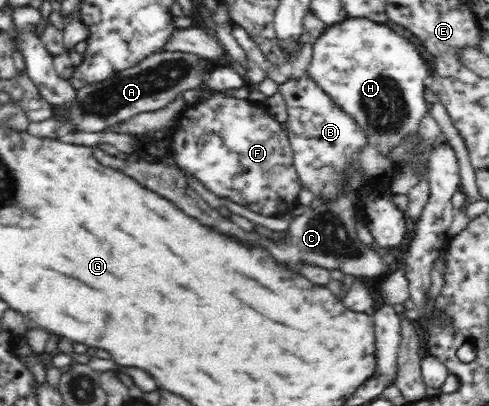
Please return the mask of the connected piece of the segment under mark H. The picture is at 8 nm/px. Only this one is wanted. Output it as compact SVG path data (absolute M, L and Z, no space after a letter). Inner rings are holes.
M347 17L347 19L341 19L341 21L333 23L333 25L327 25L323 29L323 33L312 44L312 52L312 59L306 69L307 76L314 79L321 86L321 89L324 89L325 93L328 93L345 113L348 113L359 126L366 130L371 145L383 152L387 147L397 145L405 135L417 132L419 123L428 110L427 102L424 98L424 88L427 87L424 78L428 76L429 68L427 68L427 64L423 60L423 57L421 57L421 53L417 50L417 47L409 39L401 36L401 34L397 34L386 22L377 22L366 17Z

